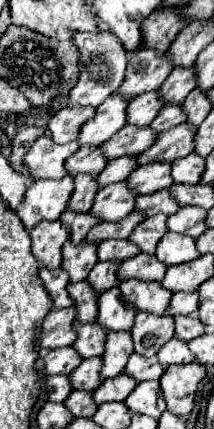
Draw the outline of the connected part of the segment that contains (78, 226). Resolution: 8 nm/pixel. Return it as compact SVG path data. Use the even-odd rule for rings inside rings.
M65 210L63 216L59 218L63 224L71 224L71 244L79 244L79 240L85 240L89 228L93 228L99 220L93 218L91 214L81 214L81 212L69 212Z

